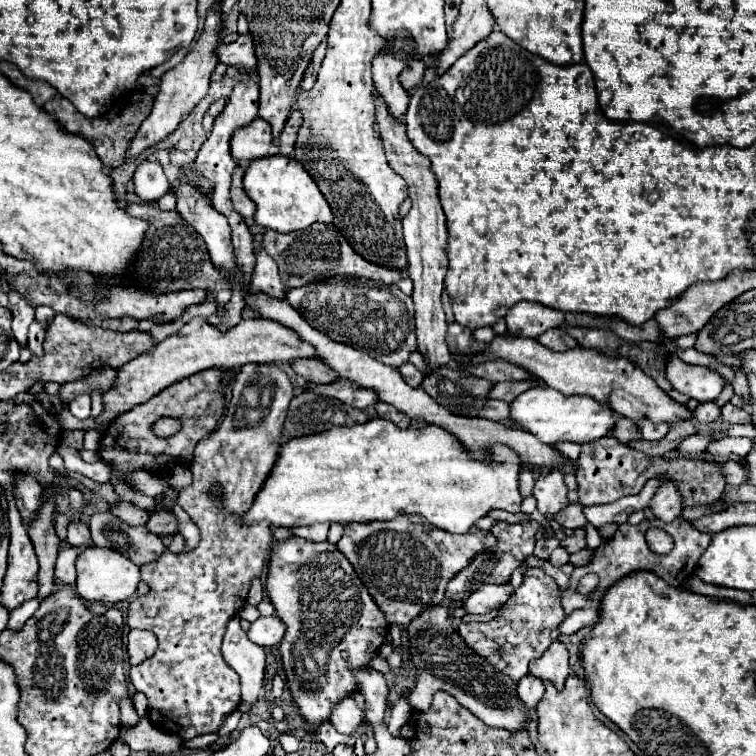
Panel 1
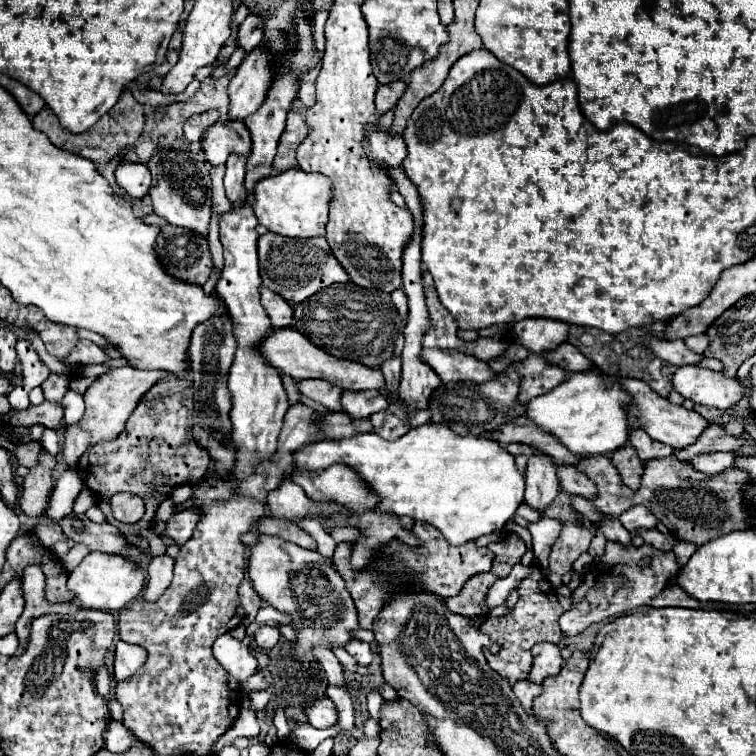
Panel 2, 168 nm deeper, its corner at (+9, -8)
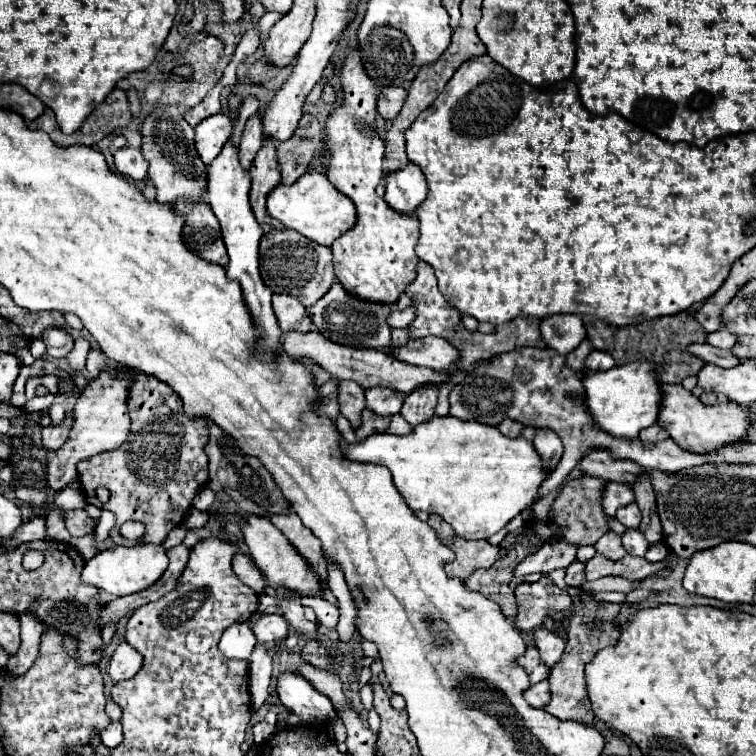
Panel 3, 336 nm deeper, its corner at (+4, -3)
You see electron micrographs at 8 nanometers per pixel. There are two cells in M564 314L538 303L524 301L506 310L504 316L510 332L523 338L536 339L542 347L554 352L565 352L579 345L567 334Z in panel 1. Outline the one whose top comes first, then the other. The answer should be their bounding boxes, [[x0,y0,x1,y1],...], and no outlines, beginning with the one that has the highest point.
[[504,301,564,339],[535,326,579,352]]

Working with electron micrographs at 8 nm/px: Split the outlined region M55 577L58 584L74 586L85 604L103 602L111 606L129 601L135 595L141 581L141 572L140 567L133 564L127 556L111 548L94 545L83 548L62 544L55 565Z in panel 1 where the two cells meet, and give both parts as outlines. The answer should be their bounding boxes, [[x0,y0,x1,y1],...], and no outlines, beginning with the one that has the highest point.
[[55,544,83,586],[74,545,141,605]]

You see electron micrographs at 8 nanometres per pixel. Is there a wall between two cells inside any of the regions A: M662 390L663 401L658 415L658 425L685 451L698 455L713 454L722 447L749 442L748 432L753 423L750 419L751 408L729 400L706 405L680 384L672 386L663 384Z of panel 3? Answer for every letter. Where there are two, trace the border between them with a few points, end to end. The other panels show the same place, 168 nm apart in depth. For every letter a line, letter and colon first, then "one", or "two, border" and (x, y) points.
A: one

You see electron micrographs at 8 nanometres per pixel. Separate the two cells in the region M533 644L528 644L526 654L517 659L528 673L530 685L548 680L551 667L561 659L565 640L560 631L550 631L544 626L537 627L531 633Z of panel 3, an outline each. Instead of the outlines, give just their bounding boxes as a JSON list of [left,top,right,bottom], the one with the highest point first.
[[531,626,565,668],[517,644,551,685]]

